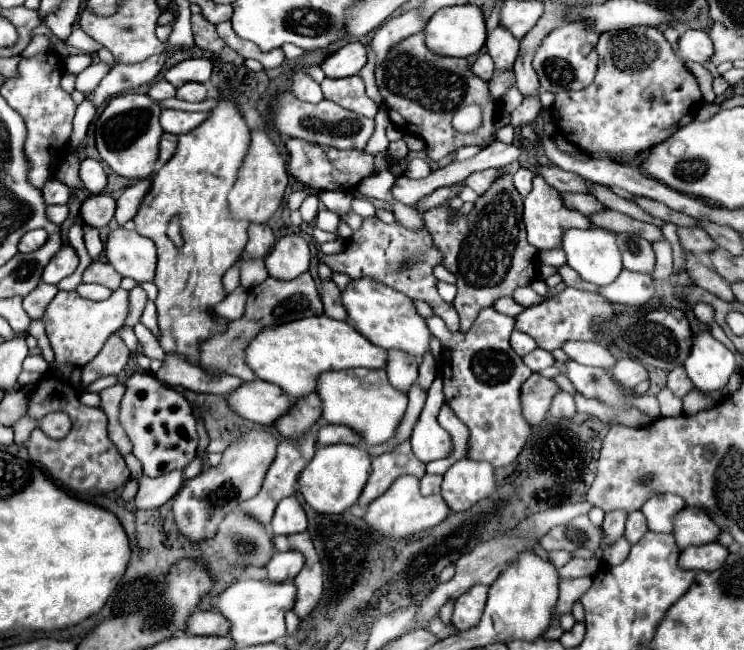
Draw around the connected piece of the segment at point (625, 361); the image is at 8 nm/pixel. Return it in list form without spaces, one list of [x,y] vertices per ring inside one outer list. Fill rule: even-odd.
[[[622,358],[612,368],[612,376],[624,390],[634,390],[636,384],[648,380],[648,370],[634,358]]]

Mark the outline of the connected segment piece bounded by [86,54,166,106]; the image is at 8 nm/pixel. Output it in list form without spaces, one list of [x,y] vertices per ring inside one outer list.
[[[158,54],[158,56],[146,58],[138,64],[118,64],[102,78],[98,88],[92,94],[88,94],[86,98],[90,98],[96,106],[102,106],[112,96],[146,86],[156,80],[156,76],[160,74],[160,70],[164,66],[164,60],[166,60],[166,54]]]

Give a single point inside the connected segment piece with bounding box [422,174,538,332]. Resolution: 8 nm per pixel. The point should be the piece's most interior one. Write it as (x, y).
(486, 269)

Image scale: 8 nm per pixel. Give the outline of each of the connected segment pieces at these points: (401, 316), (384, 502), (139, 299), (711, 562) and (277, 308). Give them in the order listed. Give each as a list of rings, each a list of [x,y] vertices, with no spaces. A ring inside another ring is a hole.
[[[358,278],[350,280],[350,284],[340,292],[342,306],[348,312],[350,322],[354,328],[368,338],[372,344],[382,346],[386,350],[398,348],[404,350],[416,358],[422,358],[424,352],[428,350],[428,340],[430,340],[430,330],[424,322],[424,318],[416,312],[412,300],[398,290],[374,280],[374,278]]]
[[[400,476],[380,498],[376,498],[374,502],[368,504],[364,520],[366,520],[366,524],[370,524],[370,528],[374,528],[374,532],[382,532],[382,536],[386,536],[386,538],[400,540],[400,538],[412,536],[416,532],[434,528],[448,516],[448,512],[450,510],[440,494],[422,496],[420,480],[416,476]]]
[[[136,286],[136,288],[130,290],[130,312],[128,312],[128,318],[126,318],[124,328],[132,328],[132,326],[138,324],[146,300],[148,300],[148,298],[146,298],[146,292],[144,292],[140,286]]]
[[[712,542],[712,544],[702,544],[702,546],[692,546],[682,550],[678,564],[684,570],[714,572],[724,564],[726,556],[728,556],[728,550],[722,544]]]
[[[310,272],[290,280],[290,282],[282,282],[276,278],[266,278],[260,286],[254,286],[248,290],[248,302],[246,302],[246,312],[242,318],[232,320],[228,324],[228,330],[224,334],[212,336],[210,340],[206,340],[200,350],[202,350],[202,364],[206,368],[216,368],[224,374],[230,376],[238,376],[244,382],[254,380],[254,372],[248,368],[246,360],[244,360],[244,350],[246,344],[250,344],[250,340],[266,326],[278,326],[278,324],[286,324],[290,320],[300,320],[306,316],[320,316],[322,312],[322,300],[318,294],[318,288],[310,276]]]

